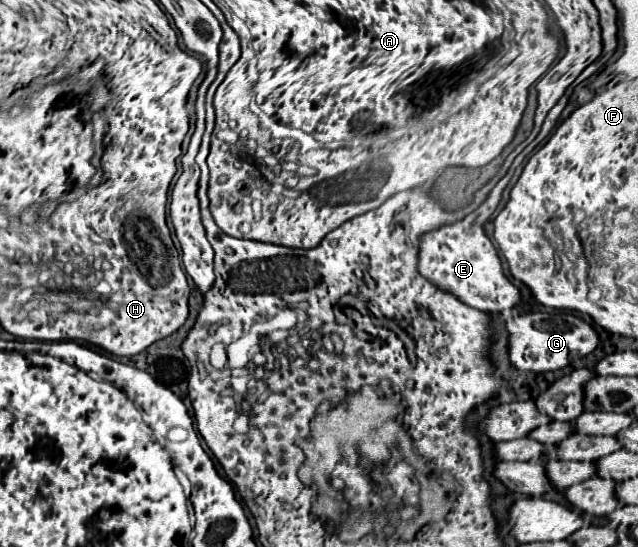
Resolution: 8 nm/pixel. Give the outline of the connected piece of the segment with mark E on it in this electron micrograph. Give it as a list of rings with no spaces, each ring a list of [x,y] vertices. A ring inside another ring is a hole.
[[[559,103],[549,111],[539,137],[525,147],[517,156],[517,159],[513,161],[505,177],[489,193],[489,199],[485,201],[485,205],[481,205],[475,213],[467,215],[463,221],[453,223],[453,225],[447,225],[447,227],[441,227],[439,231],[433,231],[431,235],[425,235],[423,237],[423,241],[421,241],[421,253],[419,253],[419,273],[423,277],[427,277],[429,281],[433,281],[437,287],[441,287],[441,289],[457,295],[463,303],[467,303],[467,305],[471,305],[475,309],[481,309],[481,311],[503,313],[503,311],[513,309],[513,307],[517,307],[521,303],[521,291],[505,275],[503,263],[499,259],[499,253],[497,253],[493,241],[485,235],[483,225],[489,221],[489,217],[493,215],[493,211],[501,203],[501,193],[503,193],[503,189],[507,187],[514,177],[517,167],[555,129],[557,119],[559,119]]]

